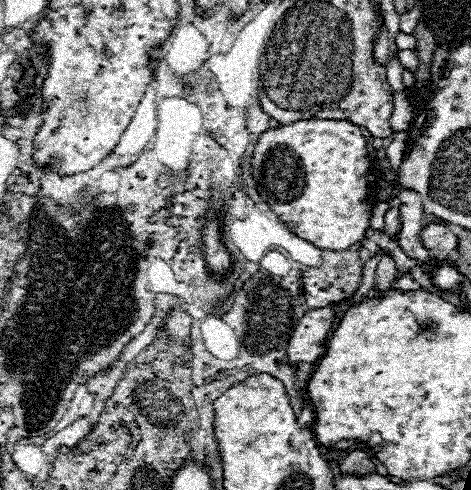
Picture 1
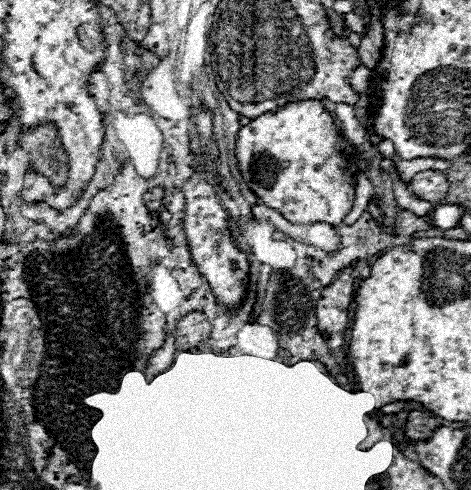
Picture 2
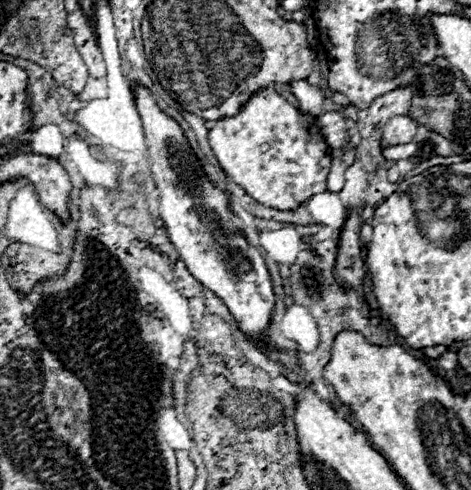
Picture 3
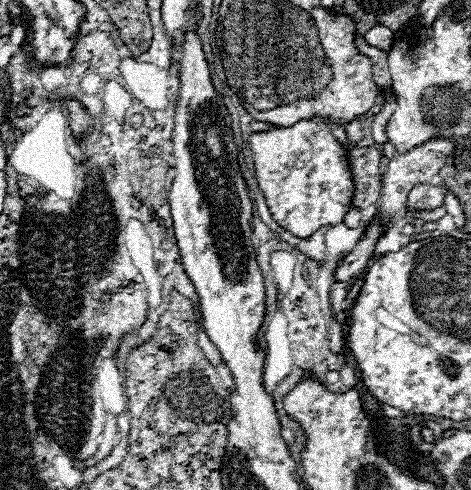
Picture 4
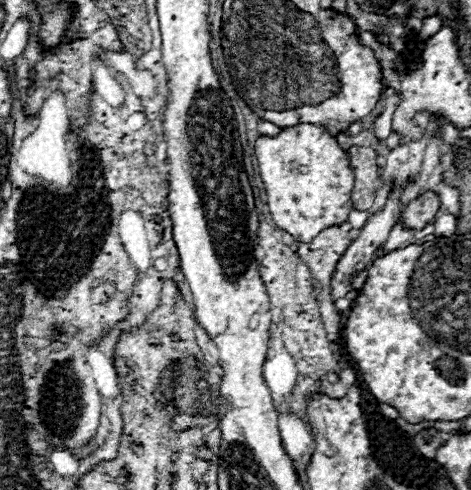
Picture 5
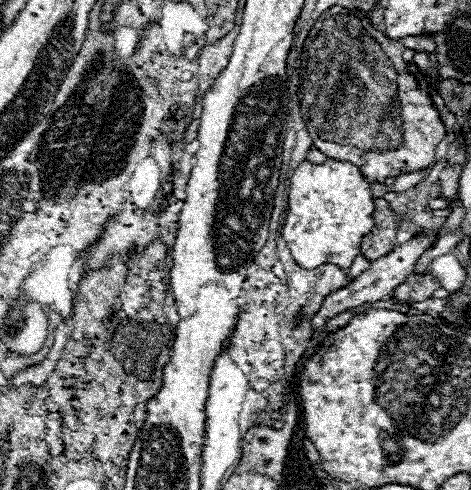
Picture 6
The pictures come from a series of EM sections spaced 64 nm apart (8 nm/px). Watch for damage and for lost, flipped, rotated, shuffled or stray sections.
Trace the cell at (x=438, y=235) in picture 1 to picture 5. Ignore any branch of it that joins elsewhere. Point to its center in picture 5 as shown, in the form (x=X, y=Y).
(x=422, y=209)

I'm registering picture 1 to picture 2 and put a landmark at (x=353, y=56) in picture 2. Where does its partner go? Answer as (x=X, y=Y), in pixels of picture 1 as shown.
(x=402, y=97)

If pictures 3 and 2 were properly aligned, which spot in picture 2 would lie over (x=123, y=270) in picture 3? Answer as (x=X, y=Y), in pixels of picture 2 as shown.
(x=121, y=232)

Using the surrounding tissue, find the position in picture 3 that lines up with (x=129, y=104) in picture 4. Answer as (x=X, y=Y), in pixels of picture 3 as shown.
(x=89, y=146)

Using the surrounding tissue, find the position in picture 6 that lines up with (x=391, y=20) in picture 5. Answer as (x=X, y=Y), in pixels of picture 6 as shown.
(x=464, y=94)

